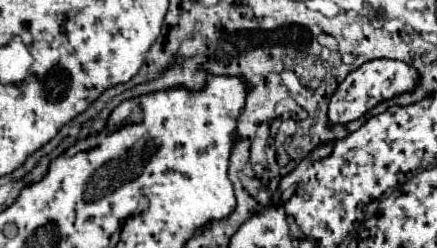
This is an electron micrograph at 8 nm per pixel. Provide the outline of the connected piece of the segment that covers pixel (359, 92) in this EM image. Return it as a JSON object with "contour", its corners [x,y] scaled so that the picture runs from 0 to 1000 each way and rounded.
{"contour":[[[897,238],[842,246],[828,270],[810,278],[773,343],[773,359],[764,367],[764,383],[755,399],[755,456],[751,456],[751,472],[755,472],[760,496],[796,496],[796,488],[810,488],[824,464],[833,464],[838,448],[847,448],[851,431],[860,431],[870,407],[897,399],[897,391],[920,383],[929,367],[943,367],[952,343],[957,343],[957,294],[934,254],[897,246]]]}

